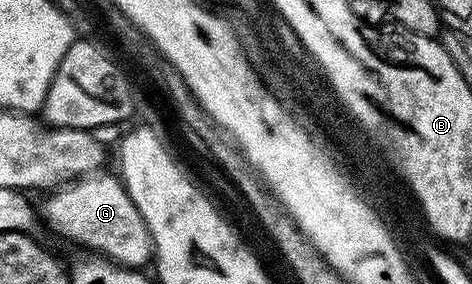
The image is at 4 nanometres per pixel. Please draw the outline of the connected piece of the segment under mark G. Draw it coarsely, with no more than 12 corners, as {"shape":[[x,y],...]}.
{"shape":[[115,174],[57,190],[58,234],[126,267],[154,259],[152,234]]}

